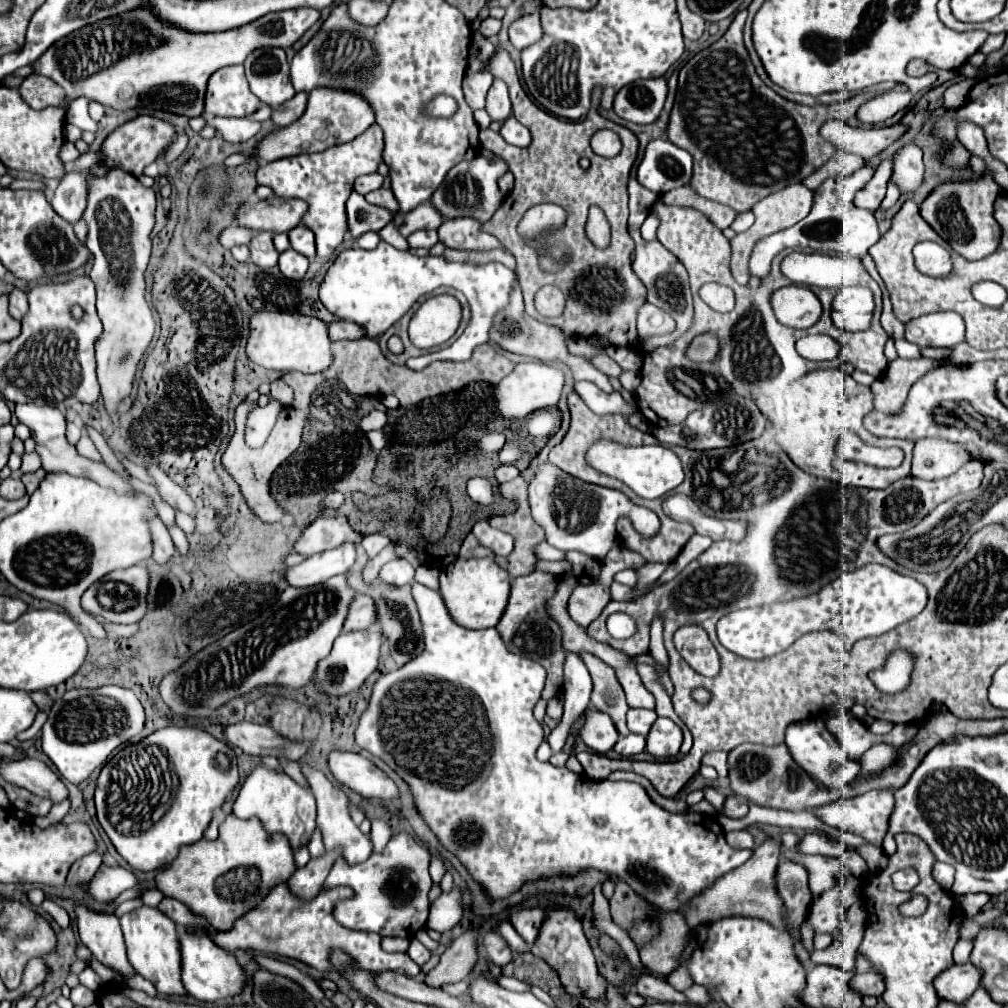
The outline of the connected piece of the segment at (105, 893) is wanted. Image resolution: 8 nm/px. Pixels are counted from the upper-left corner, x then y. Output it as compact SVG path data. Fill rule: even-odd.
M101 864L97 874L93 876L89 884L89 896L97 902L111 902L121 892L133 888L137 884L137 878L133 872L125 868L111 868L107 864Z

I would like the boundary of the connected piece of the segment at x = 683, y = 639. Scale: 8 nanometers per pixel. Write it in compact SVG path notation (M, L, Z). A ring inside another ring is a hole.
M683 626L675 632L673 642L685 662L699 674L715 676L719 672L719 654L703 628Z

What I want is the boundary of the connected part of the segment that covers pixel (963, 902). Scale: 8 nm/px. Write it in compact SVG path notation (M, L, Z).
M979 892L979 894L965 894L965 896L959 896L959 898L957 898L959 906L963 908L963 912L965 912L967 916L977 914L989 900L991 900L991 896L989 896L989 894L983 894L983 892Z

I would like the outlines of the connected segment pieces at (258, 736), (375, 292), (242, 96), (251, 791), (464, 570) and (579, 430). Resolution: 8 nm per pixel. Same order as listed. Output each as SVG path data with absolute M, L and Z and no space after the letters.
M237 722L229 724L225 730L225 738L239 746L245 754L257 754L257 756L275 756L275 758L287 758L291 762L299 760L307 752L307 744L301 742L285 742L275 730L269 726L259 726L251 722Z
M379 242L375 250L361 250L361 248L343 250L325 274L325 280L321 282L319 288L319 298L331 314L363 326L367 334L373 338L385 332L387 328L391 328L393 322L397 322L417 302L419 296L433 292L435 286L453 286L461 290L469 306L473 308L473 318L465 328L465 332L461 334L461 338L457 338L455 344L451 344L449 348L441 348L437 352L411 358L407 362L411 370L423 370L435 360L455 360L455 362L469 360L473 348L487 342L493 316L497 314L497 310L503 310L509 304L513 278L515 278L513 270L505 268L499 262L473 266L473 264L447 262L443 256L417 258L411 252L401 252L387 242Z
M227 66L211 74L207 82L205 112L211 116L251 116L259 108L259 98L251 94L243 66Z
M255 768L249 778L245 780L235 806L233 814L241 820L257 818L265 832L269 834L283 834L291 848L297 850L307 846L313 832L315 832L315 796L309 788L301 788L295 780L291 780L285 772L273 772L267 768Z
M489 558L455 560L439 576L439 594L443 594L443 602L447 602L451 618L455 618L459 626L467 626L471 630L491 628L499 622L509 600L509 588L511 588L511 576L507 574L507 570L497 566Z
M571 392L567 396L567 404L569 404L569 412L571 412L571 424L569 424L569 430L563 436L563 440L557 446L551 448L551 452L549 452L551 462L555 466L559 466L561 470L565 470L567 474L573 474L575 478L581 478L585 482L593 482L593 484L599 484L599 486L605 486L605 488L619 488L619 482L615 478L611 478L607 474L603 476L603 474L599 474L599 470L587 466L585 454L587 454L589 446L597 440L613 440L613 442L619 442L619 444L625 444L625 446L643 446L643 444L657 444L657 438L653 434L631 428L627 424L627 420L619 414L609 414L609 416L593 414L575 392Z

